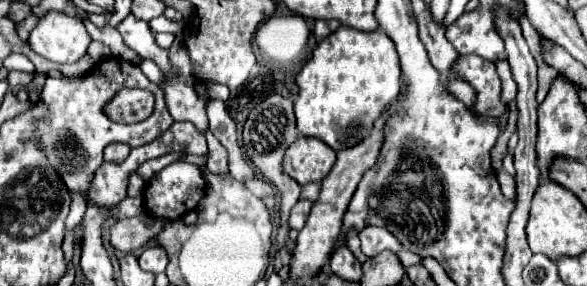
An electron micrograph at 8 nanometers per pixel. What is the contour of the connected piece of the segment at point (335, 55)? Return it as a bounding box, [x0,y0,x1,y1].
[295,26,401,152]

